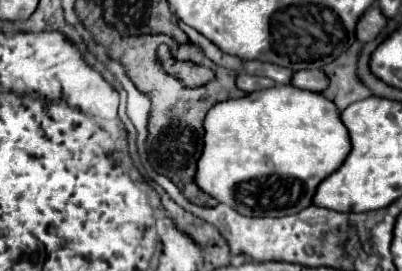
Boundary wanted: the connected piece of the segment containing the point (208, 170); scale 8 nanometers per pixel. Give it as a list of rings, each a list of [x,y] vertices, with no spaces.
[[[290,84],[250,92],[242,98],[218,102],[204,118],[204,148],[196,164],[196,186],[214,200],[228,204],[242,216],[290,216],[312,204],[316,186],[340,168],[350,152],[340,112],[318,92],[298,90]]]

